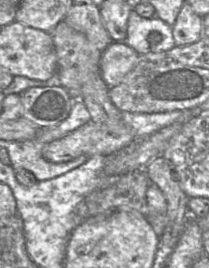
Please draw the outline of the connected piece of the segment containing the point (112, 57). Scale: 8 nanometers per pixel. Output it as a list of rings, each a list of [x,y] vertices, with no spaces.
[[[112,41],[102,53],[100,72],[109,88],[116,87],[132,69],[139,54],[124,42]]]

